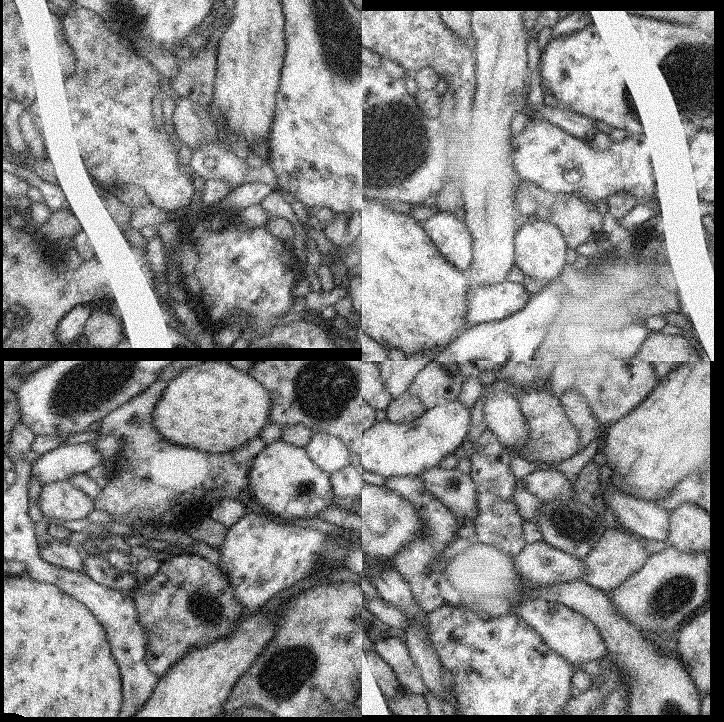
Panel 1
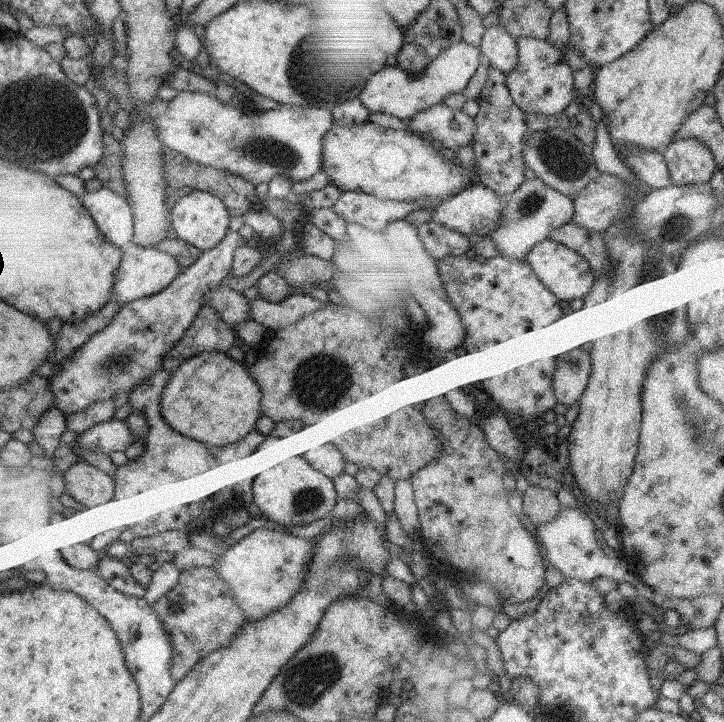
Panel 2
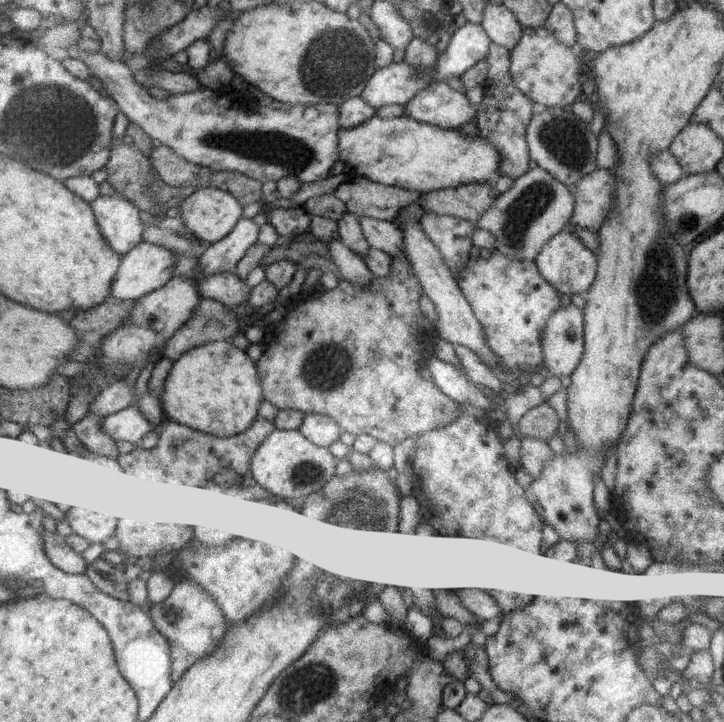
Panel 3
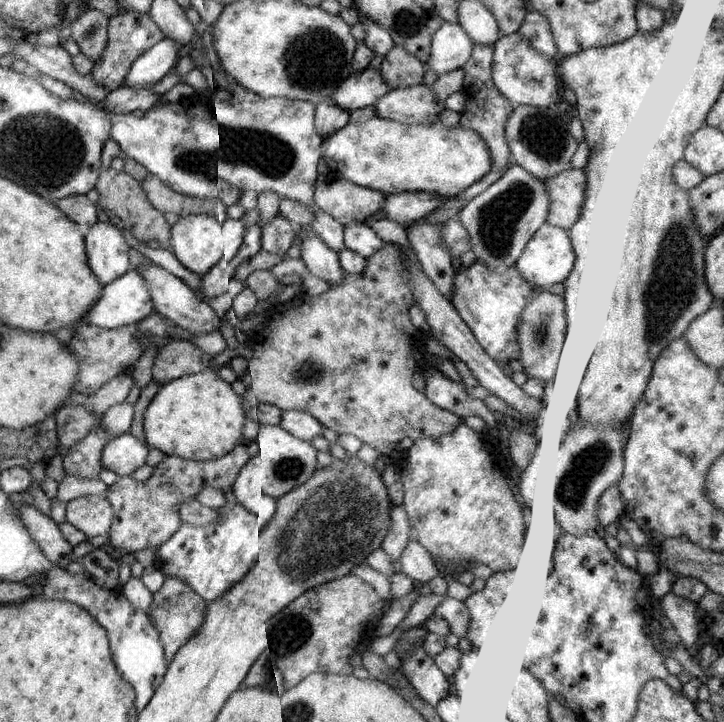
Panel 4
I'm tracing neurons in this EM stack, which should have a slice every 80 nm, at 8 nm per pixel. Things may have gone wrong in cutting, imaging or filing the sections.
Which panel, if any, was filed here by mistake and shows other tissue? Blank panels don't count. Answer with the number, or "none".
none

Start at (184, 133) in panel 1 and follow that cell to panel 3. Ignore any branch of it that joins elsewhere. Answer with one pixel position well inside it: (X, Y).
(534, 453)

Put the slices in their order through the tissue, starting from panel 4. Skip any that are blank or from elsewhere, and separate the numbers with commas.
4, 3, 2, 1

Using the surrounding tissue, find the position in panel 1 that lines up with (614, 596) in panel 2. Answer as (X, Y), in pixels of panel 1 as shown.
(264, 202)

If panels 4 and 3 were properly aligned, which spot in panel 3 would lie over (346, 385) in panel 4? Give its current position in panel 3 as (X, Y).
(359, 380)

